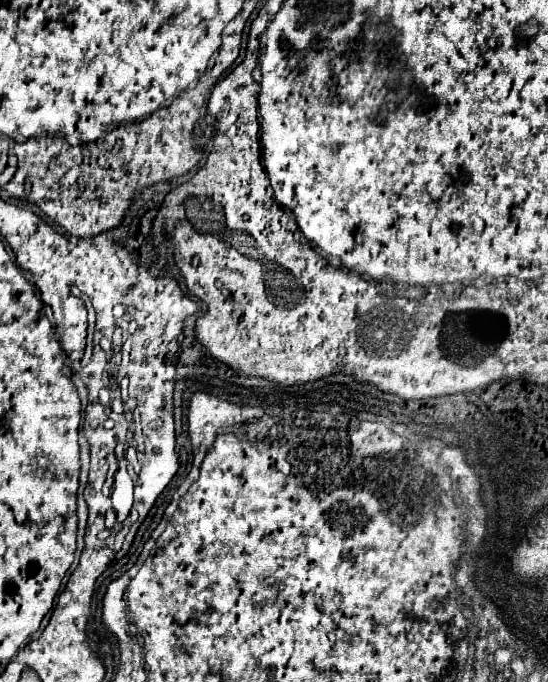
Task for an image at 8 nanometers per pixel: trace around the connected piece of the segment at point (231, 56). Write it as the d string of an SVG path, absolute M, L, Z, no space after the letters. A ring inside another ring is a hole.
M224 45L224 47L220 47L220 53L216 53L216 57L214 57L214 59L216 59L216 63L214 63L214 67L212 67L212 69L208 69L208 73L210 73L210 71L214 73L212 77L214 77L216 81L220 79L222 71L227 70L237 58L238 53L234 53L236 49L238 49L238 47L226 47L226 45Z

